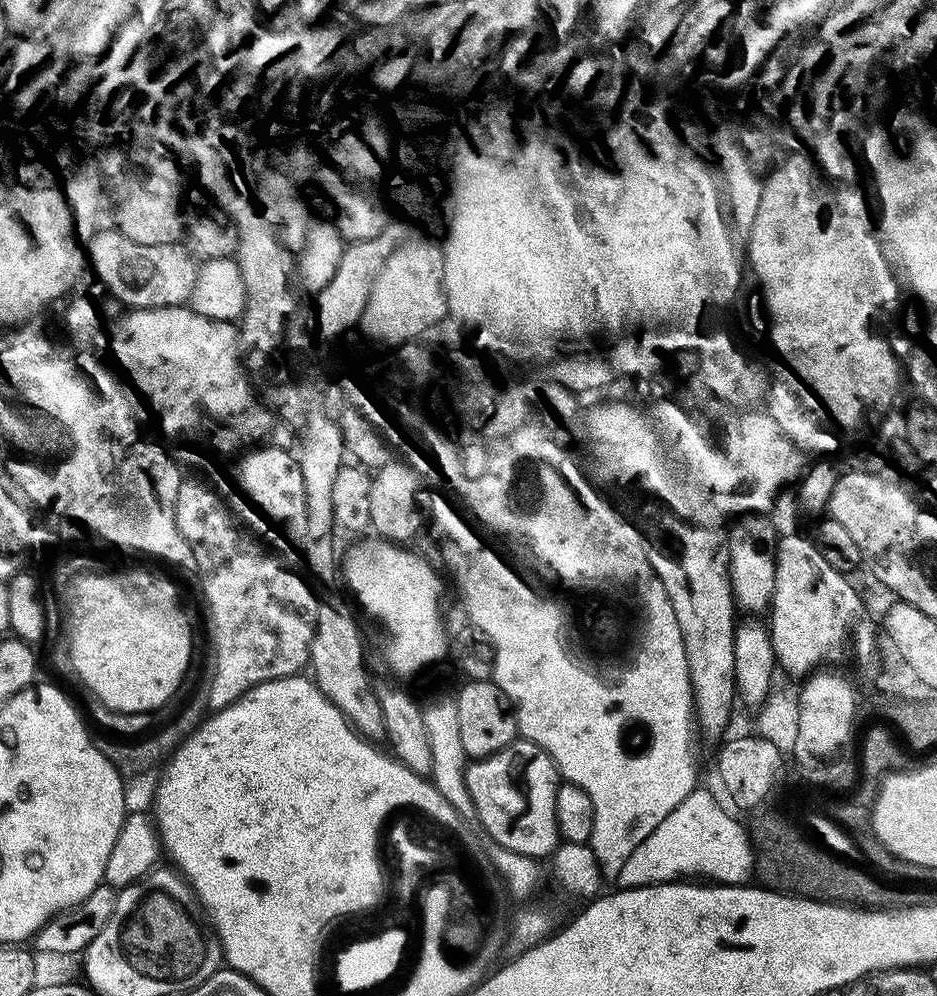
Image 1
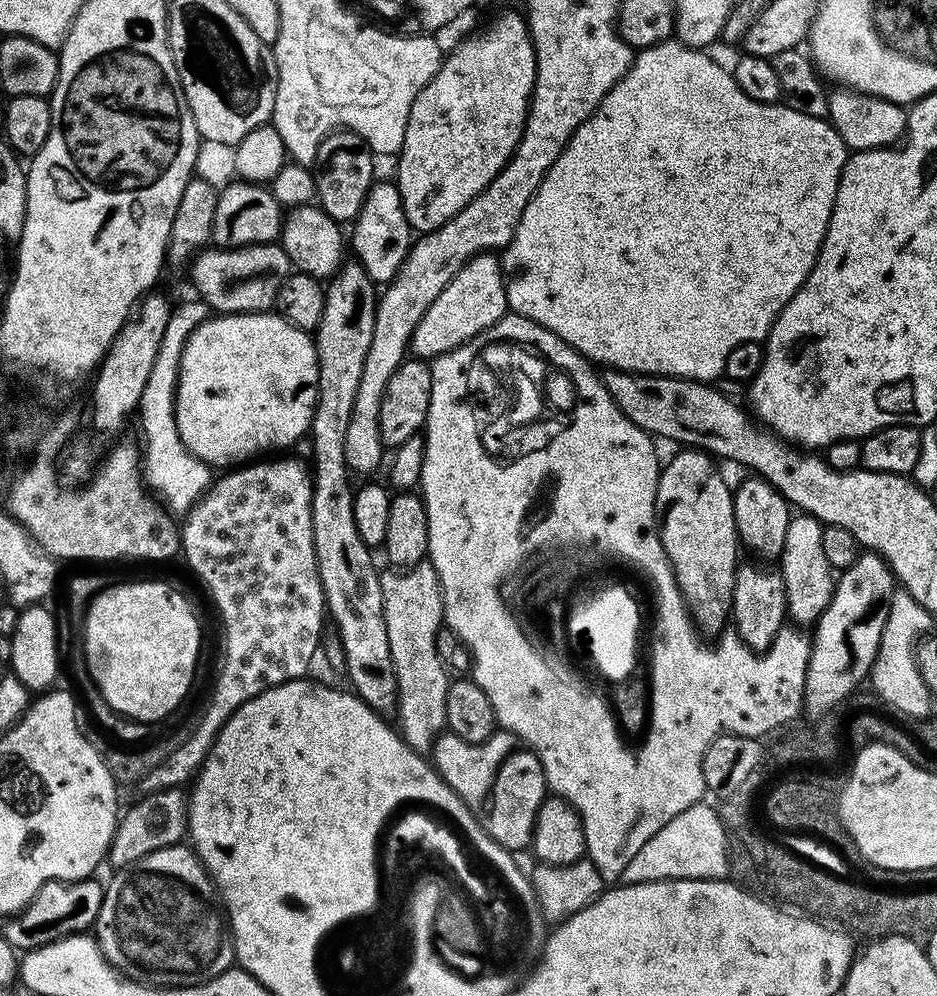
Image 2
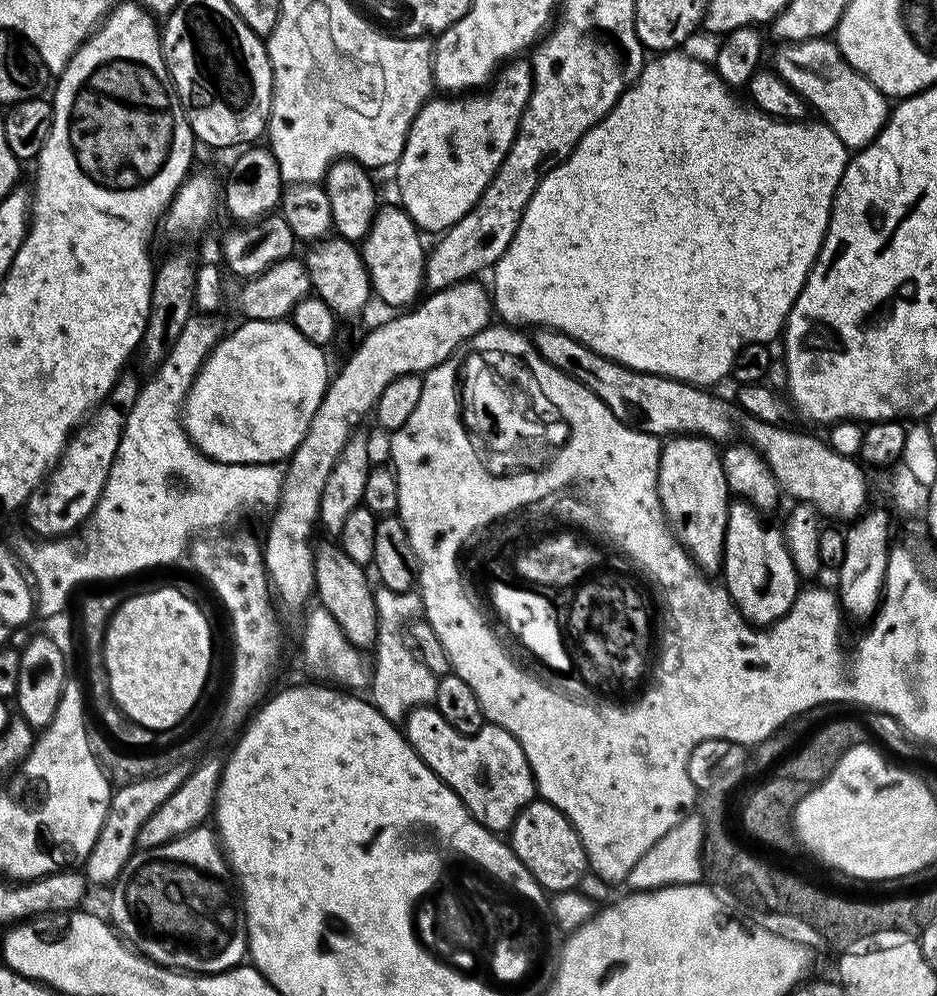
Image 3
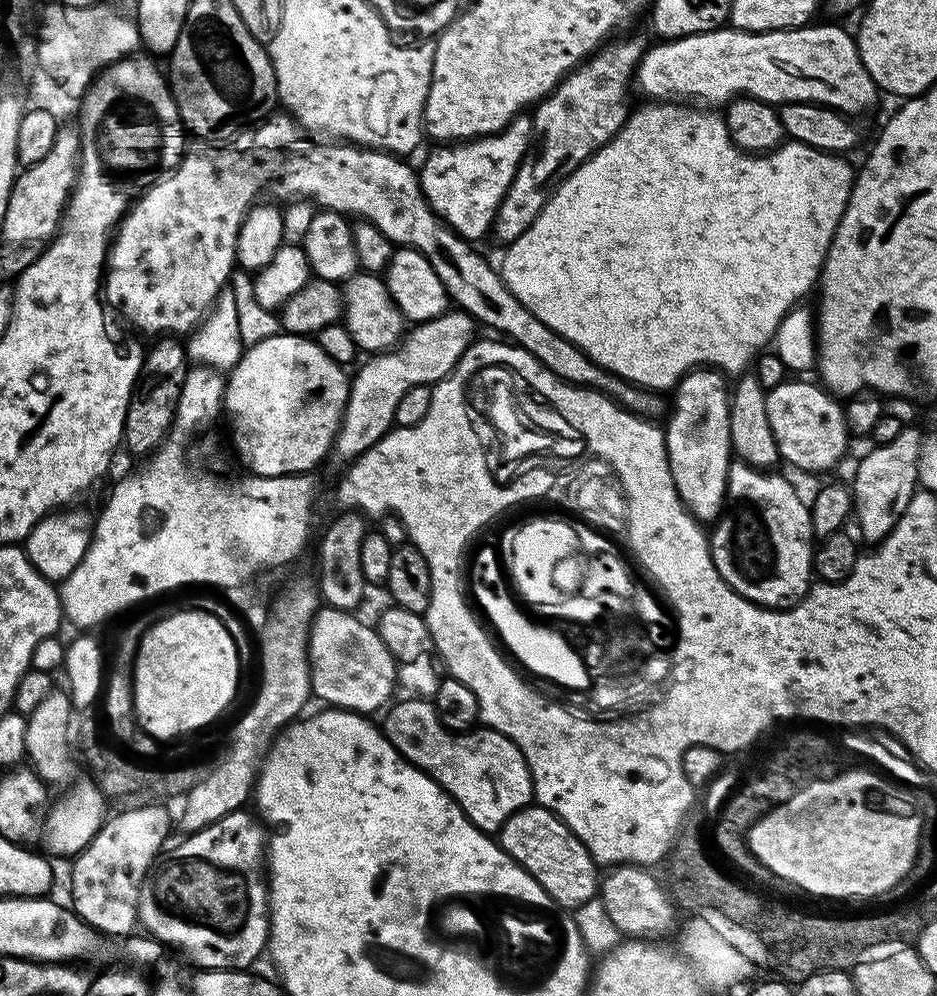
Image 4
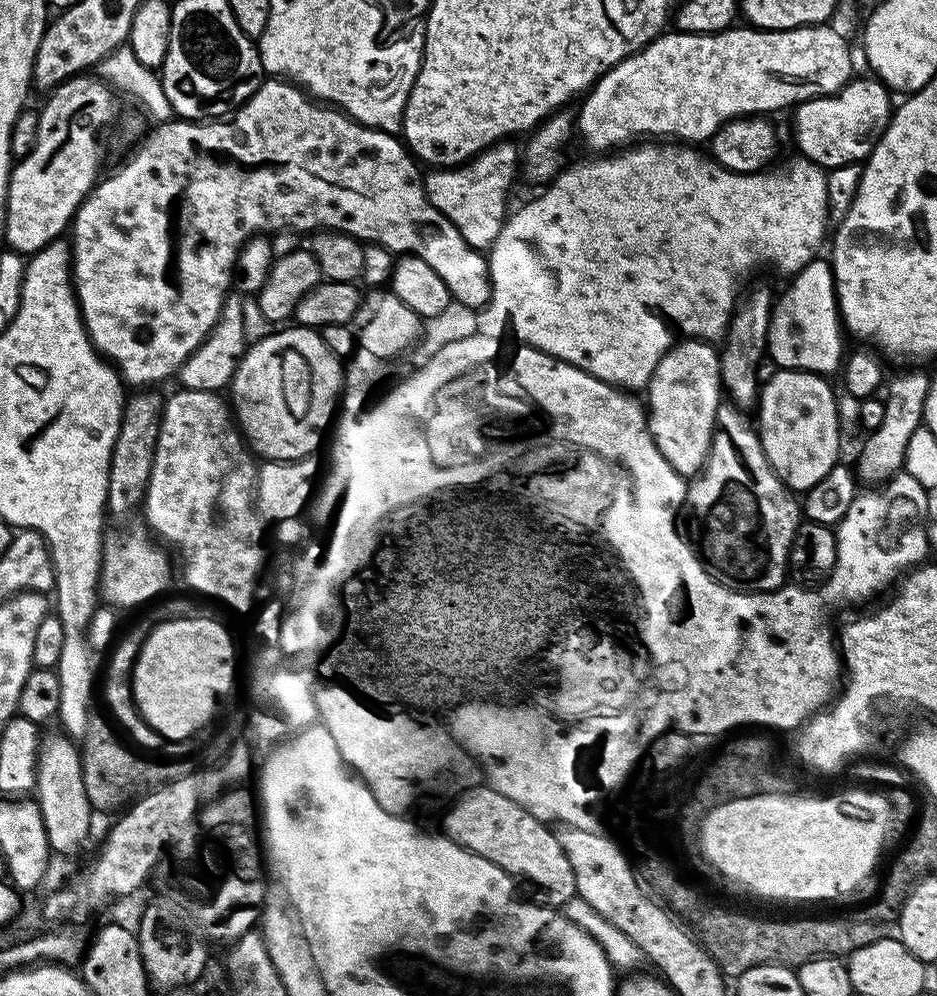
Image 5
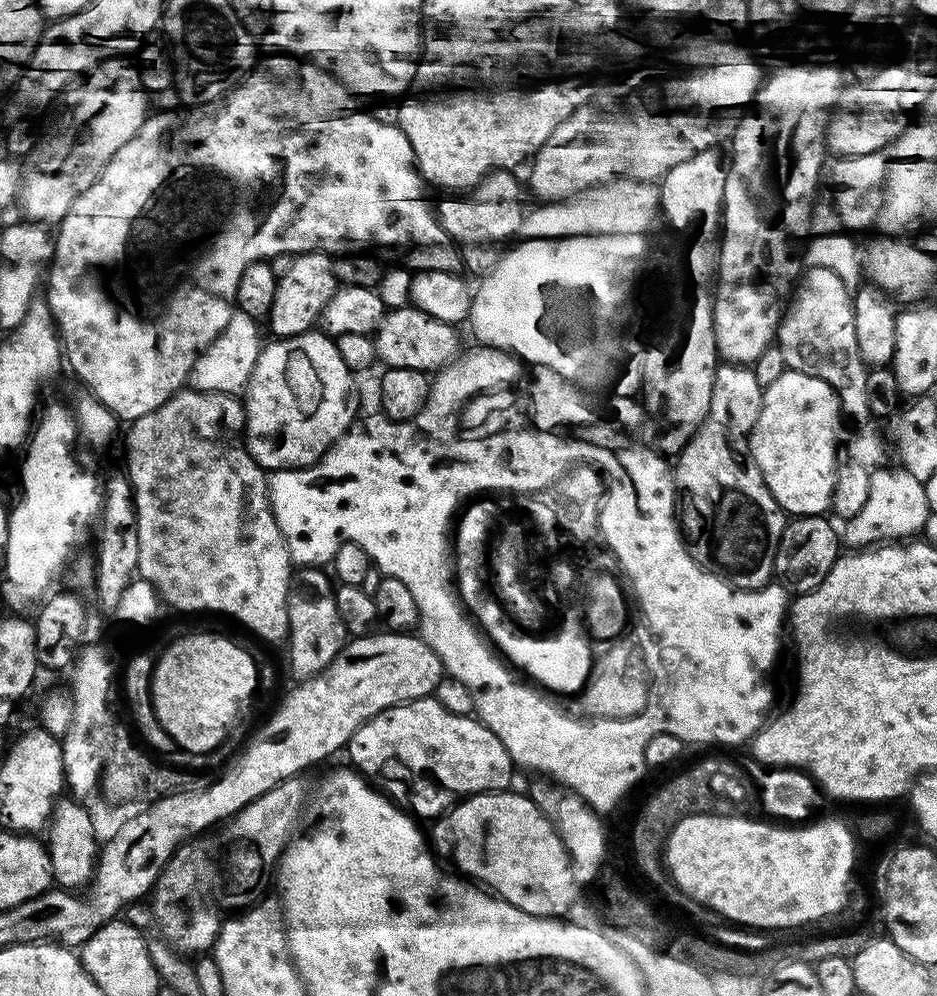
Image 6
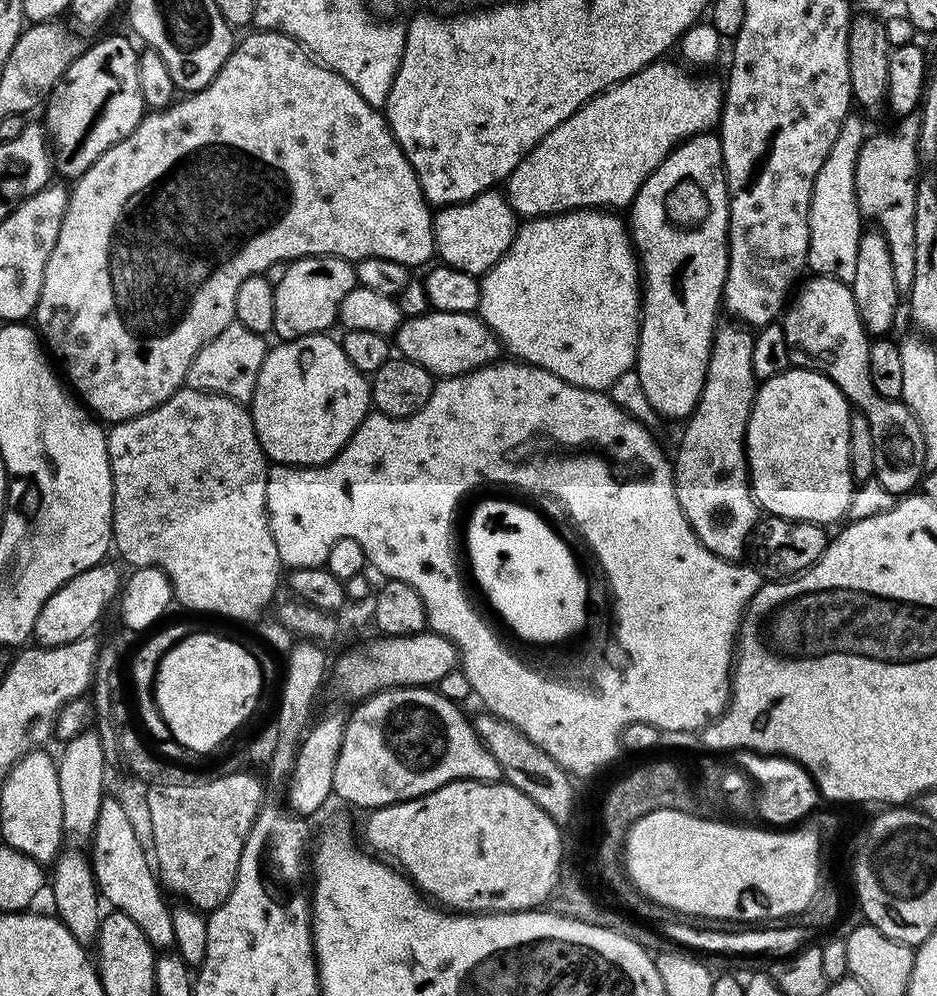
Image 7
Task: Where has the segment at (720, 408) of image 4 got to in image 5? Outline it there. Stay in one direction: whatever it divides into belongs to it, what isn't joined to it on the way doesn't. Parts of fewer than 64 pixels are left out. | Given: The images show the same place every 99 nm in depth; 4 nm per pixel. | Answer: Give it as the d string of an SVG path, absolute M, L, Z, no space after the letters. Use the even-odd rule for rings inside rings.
M684 338L673 344L658 362L646 395L648 432L652 441L678 475L685 478L699 476L708 460L716 415L722 403L717 349L711 343L695 338Z

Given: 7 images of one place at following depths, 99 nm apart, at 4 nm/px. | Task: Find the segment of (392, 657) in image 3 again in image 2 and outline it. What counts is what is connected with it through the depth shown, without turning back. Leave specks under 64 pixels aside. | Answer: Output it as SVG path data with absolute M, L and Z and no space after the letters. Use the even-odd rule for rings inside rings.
M427 558L412 568L387 571L380 572L380 585L386 634L390 638L390 654L394 658L394 674L398 682L398 731L415 752L428 754L436 737L446 728L444 719L450 675L444 669L444 660L436 649L436 635L440 628L442 632L445 623L444 595L438 574L432 561Z

